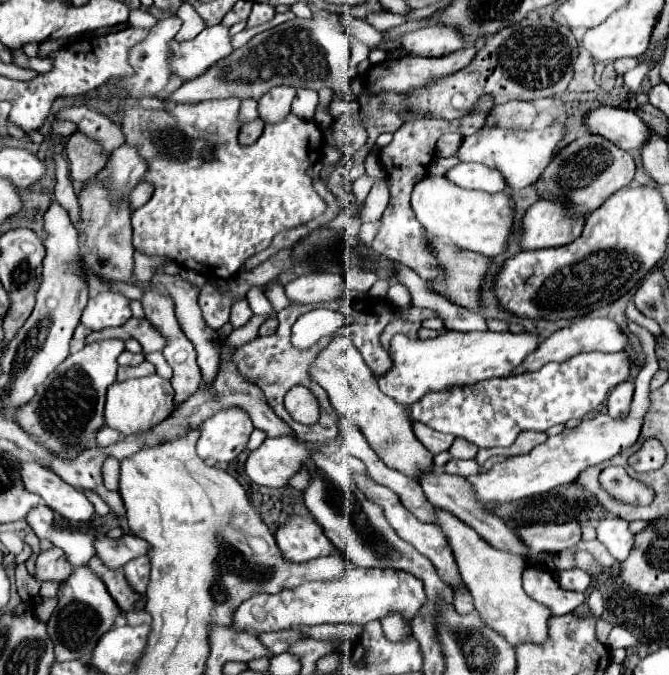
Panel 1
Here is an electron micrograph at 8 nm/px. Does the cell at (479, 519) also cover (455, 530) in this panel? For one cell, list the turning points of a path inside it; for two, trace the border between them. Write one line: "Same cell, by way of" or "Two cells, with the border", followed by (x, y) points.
Two cells, with the border (437, 509), (444, 509), (455, 515), (457, 519), (472, 527), (495, 549), (508, 551), (528, 559)

